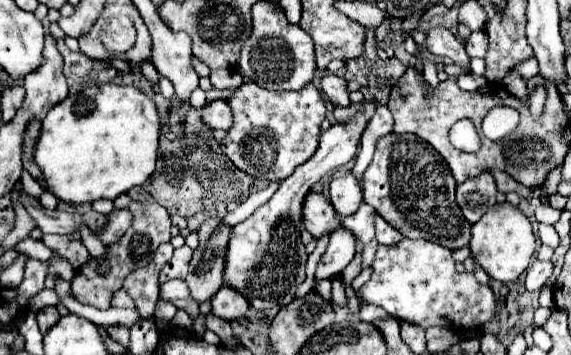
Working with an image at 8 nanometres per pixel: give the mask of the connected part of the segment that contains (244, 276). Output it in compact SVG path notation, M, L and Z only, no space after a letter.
M364 101L362 113L358 113L350 123L336 123L320 137L320 147L316 153L294 173L280 183L280 189L272 195L272 199L260 205L248 219L232 227L224 263L224 285L240 291L248 299L248 303L258 311L278 311L286 307L304 281L306 269L306 247L302 245L302 203L304 195L318 183L326 173L336 171L346 165L358 153L358 141L366 123L376 111L378 101Z

